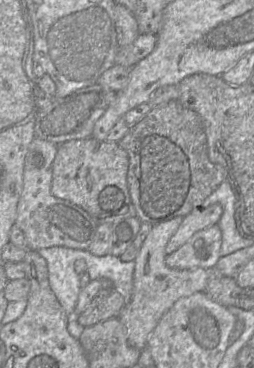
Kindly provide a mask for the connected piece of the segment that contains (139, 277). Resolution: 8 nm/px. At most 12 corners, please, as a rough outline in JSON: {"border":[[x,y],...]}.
{"border":[[180,216],[153,225],[134,259],[117,318],[146,348],[178,299],[204,292],[213,269],[174,269],[165,247]]}

